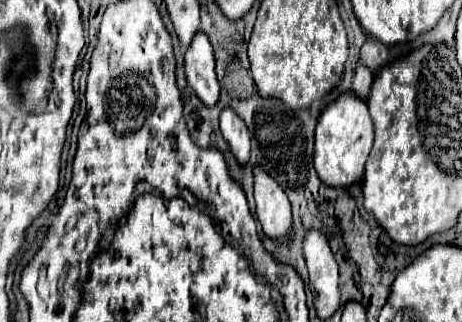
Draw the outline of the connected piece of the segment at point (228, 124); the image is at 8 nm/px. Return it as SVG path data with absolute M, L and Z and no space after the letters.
M225 107L219 113L219 123L221 123L223 139L231 145L231 151L235 153L239 163L247 163L249 149L251 149L251 135L245 129L245 123L241 121L241 117L237 117L237 113L233 113L233 109Z

